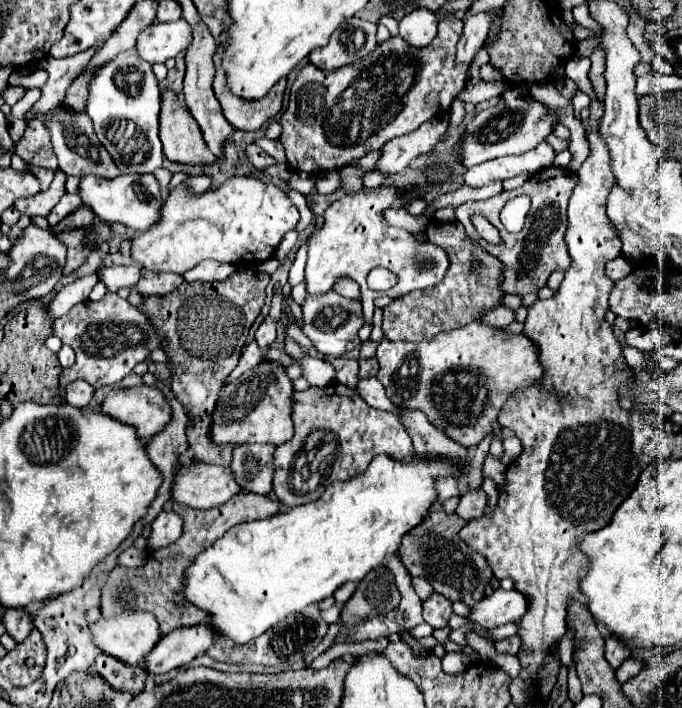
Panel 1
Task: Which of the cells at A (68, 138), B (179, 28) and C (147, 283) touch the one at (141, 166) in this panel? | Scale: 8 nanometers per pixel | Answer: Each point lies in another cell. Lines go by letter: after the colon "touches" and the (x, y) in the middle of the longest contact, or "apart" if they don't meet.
A: touches (101, 142)
B: touches (141, 56)
C: apart

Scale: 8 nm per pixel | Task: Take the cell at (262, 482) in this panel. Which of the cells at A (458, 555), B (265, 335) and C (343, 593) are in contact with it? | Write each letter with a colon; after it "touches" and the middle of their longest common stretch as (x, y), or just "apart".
A: apart
B: apart
C: apart

